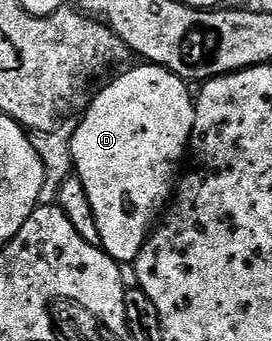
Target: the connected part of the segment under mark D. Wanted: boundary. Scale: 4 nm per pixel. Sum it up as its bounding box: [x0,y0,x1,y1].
[72,62,196,266]

